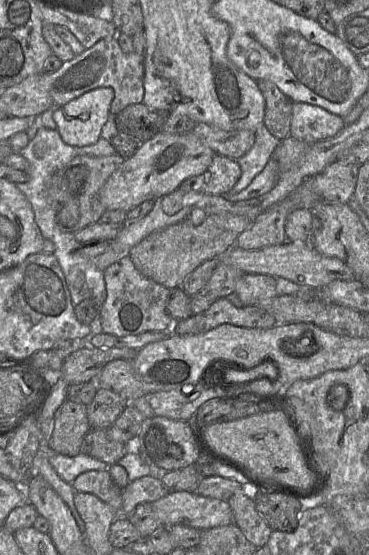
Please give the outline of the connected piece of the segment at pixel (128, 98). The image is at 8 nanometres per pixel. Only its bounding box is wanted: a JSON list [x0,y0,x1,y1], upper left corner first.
[46,38,144,114]

